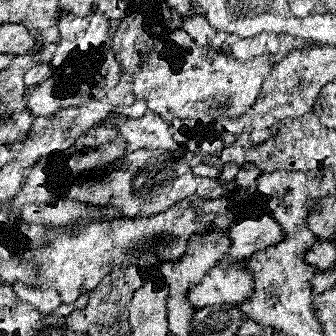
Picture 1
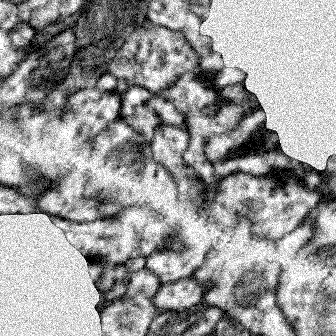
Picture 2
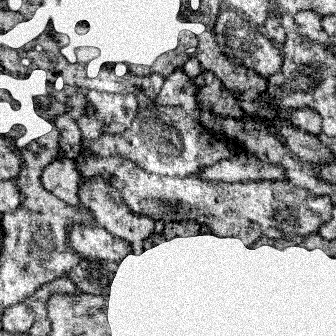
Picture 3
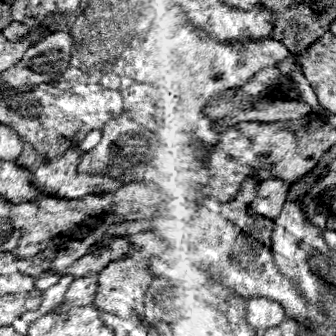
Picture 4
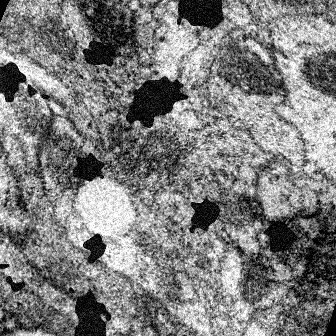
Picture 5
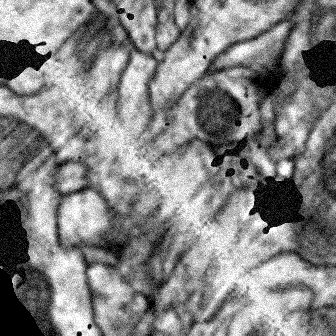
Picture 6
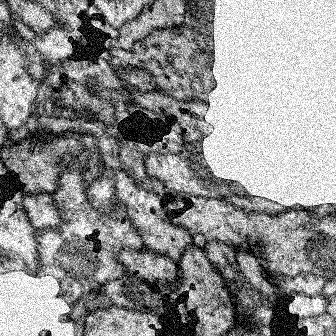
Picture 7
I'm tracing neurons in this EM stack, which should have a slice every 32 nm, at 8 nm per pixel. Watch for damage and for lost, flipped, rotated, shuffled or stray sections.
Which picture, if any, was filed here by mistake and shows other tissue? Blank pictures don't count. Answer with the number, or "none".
5

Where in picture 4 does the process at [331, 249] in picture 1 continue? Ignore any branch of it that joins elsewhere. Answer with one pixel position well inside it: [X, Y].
[270, 199]

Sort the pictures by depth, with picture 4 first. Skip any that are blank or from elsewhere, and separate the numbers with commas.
4, 2, 7, 6, 3, 1

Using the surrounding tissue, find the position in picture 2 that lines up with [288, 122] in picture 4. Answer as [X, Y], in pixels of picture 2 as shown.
[266, 178]

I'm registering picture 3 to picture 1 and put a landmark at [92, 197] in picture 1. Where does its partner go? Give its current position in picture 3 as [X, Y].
[217, 157]

